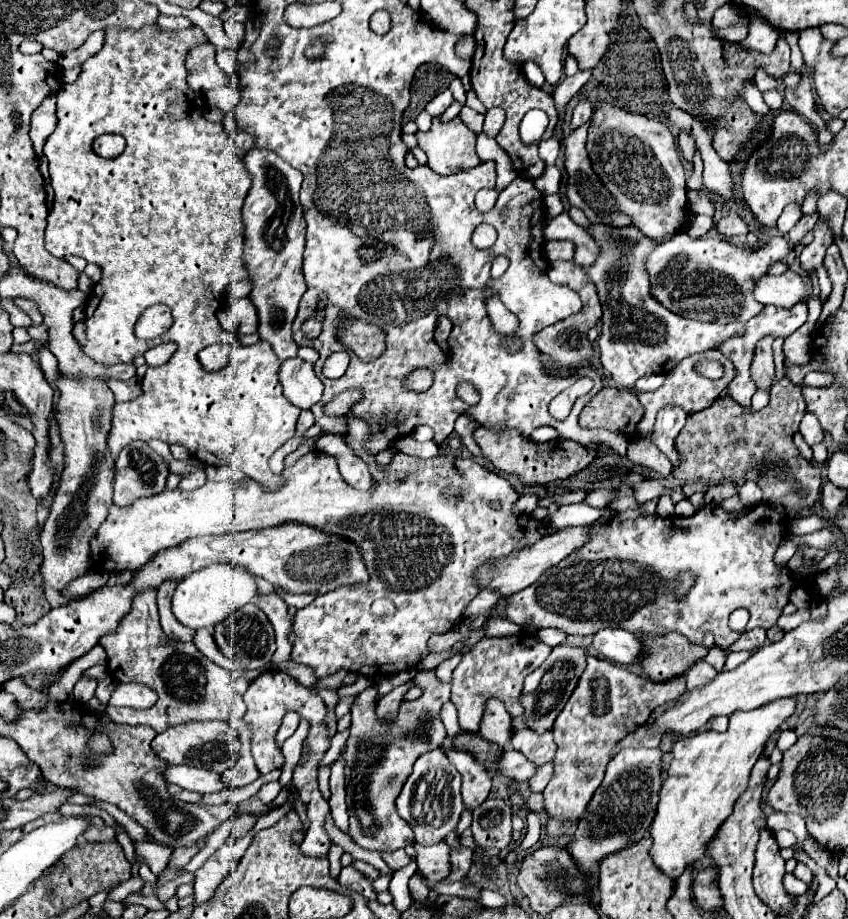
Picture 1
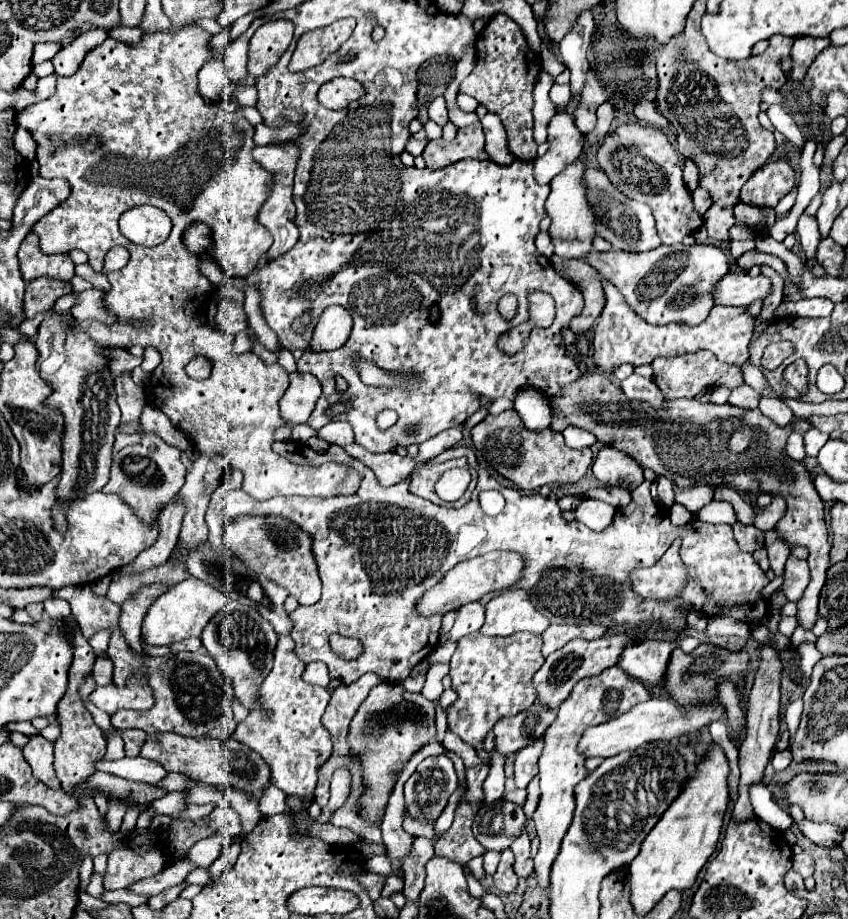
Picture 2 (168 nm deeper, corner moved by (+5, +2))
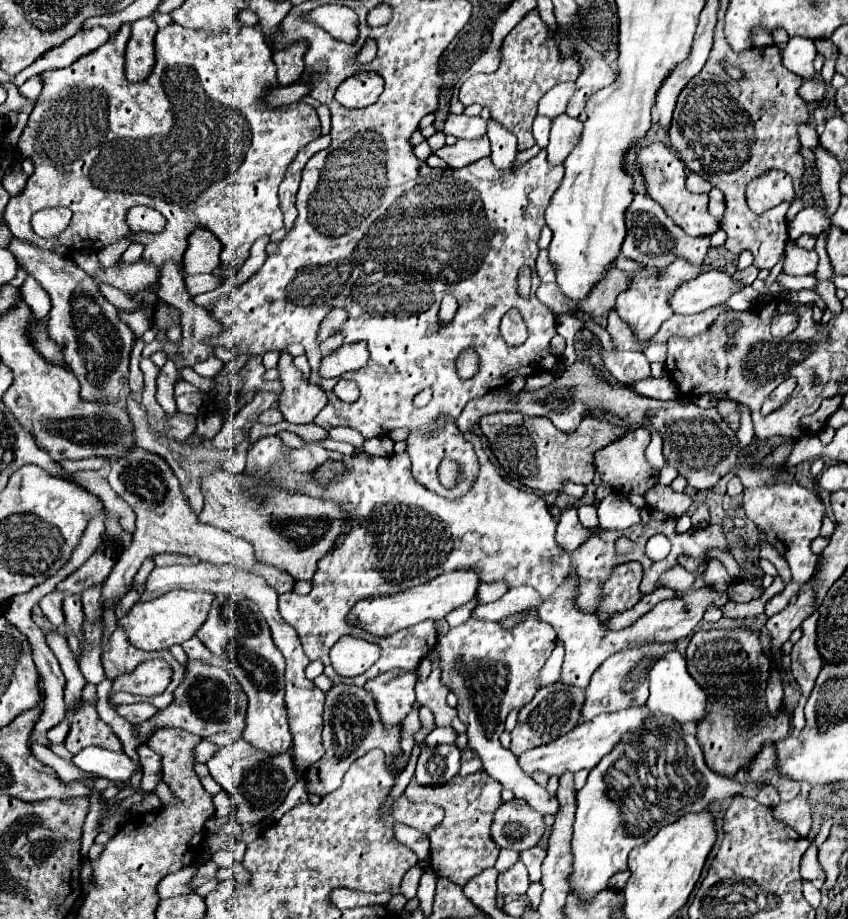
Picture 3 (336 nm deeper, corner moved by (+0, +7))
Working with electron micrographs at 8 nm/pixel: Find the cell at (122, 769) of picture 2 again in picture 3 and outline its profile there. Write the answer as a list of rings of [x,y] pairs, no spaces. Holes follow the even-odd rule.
[[[86,747],[72,757],[72,763],[86,771],[112,781],[128,781],[136,771],[136,765],[126,753],[114,753],[102,747]]]

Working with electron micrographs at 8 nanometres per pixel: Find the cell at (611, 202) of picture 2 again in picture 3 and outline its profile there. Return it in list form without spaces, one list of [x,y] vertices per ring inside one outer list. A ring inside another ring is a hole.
[[[634,195],[632,207],[626,211],[626,227],[628,227],[628,235],[626,235],[626,241],[622,245],[622,255],[632,259],[632,261],[638,261],[646,267],[666,269],[678,257],[686,259],[692,265],[702,265],[706,261],[708,249],[710,249],[710,237],[690,237],[690,235],[686,235],[664,213],[664,209],[650,197]]]

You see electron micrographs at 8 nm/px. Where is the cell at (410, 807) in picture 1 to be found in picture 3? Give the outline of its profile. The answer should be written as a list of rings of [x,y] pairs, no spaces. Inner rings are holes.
[[[418,743],[420,755],[416,763],[416,779],[424,785],[442,785],[442,781],[450,781],[460,769],[460,749],[456,743],[444,743],[438,747],[428,747],[426,743]]]

